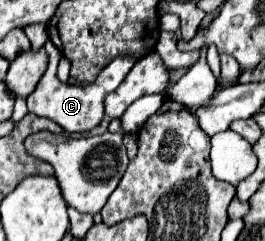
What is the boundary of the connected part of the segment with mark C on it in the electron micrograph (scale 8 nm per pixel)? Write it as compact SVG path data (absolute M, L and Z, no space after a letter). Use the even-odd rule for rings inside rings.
M47 40L45 50L49 54L49 68L43 74L43 78L39 80L39 84L33 90L33 94L27 96L27 108L35 116L55 120L67 132L87 132L87 130L95 128L103 118L103 100L105 100L105 96L109 92L113 92L123 82L123 78L133 68L133 64L137 64L137 60L143 58L143 56L129 56L129 54L117 56L109 66L105 66L99 72L95 82L81 86L81 84L63 84L63 82L59 82L59 78L57 78L57 62L61 58L61 52L57 48L53 48L51 40Z

